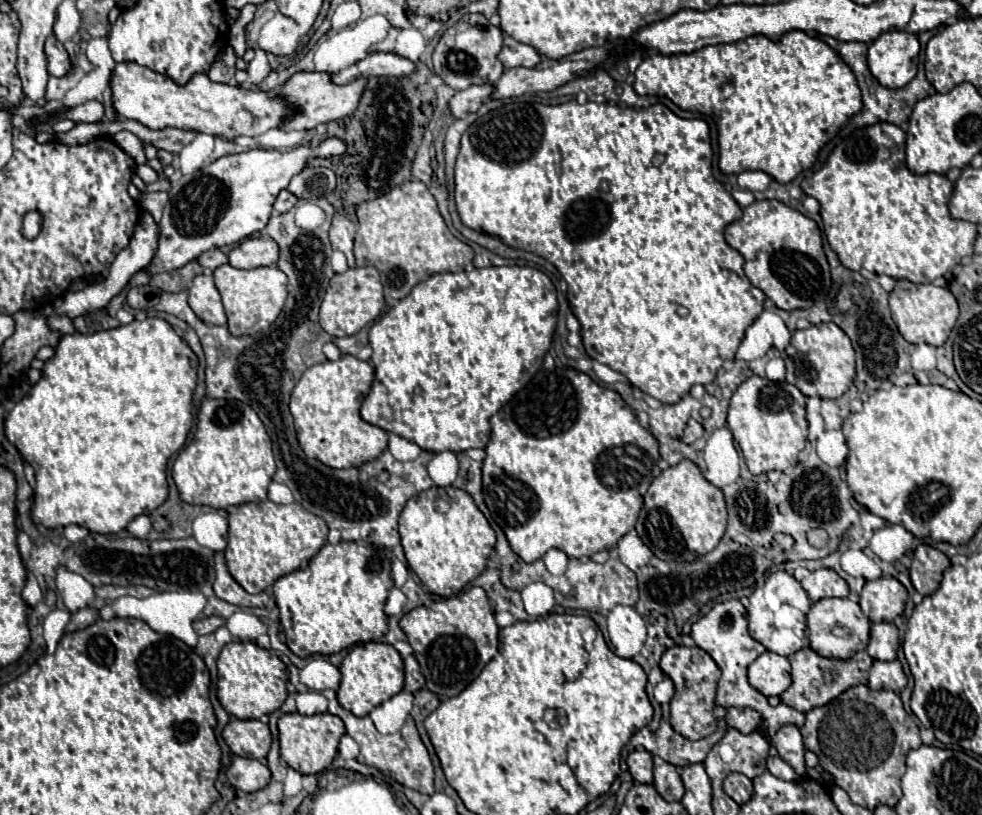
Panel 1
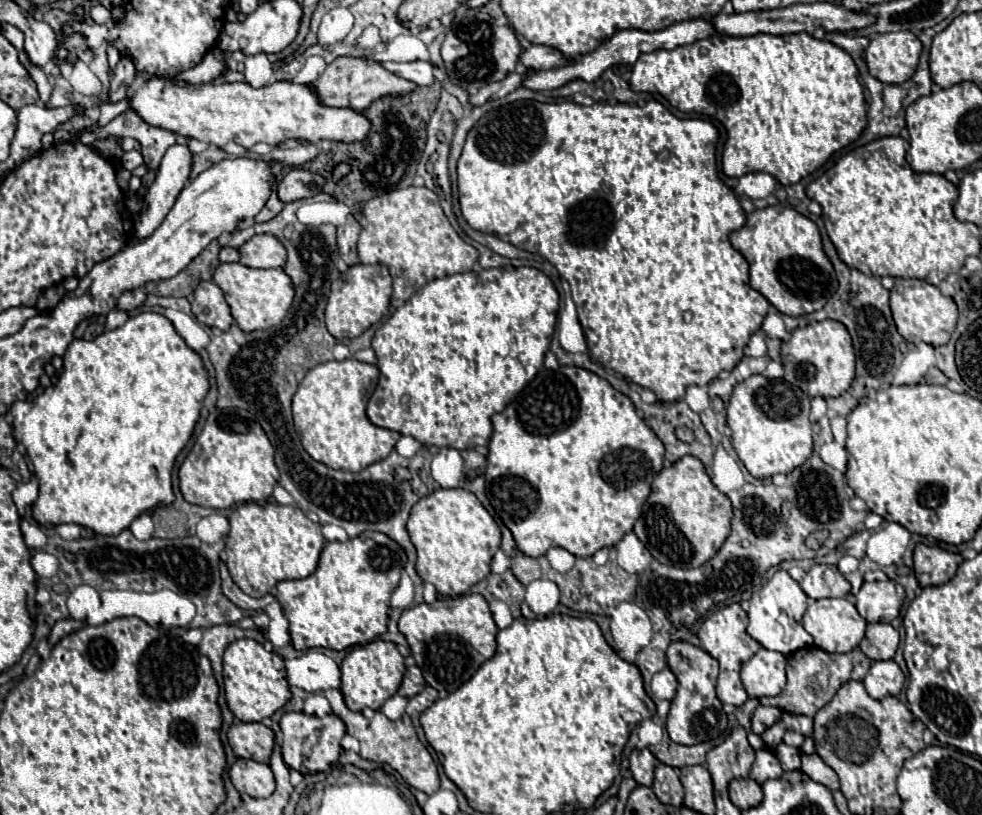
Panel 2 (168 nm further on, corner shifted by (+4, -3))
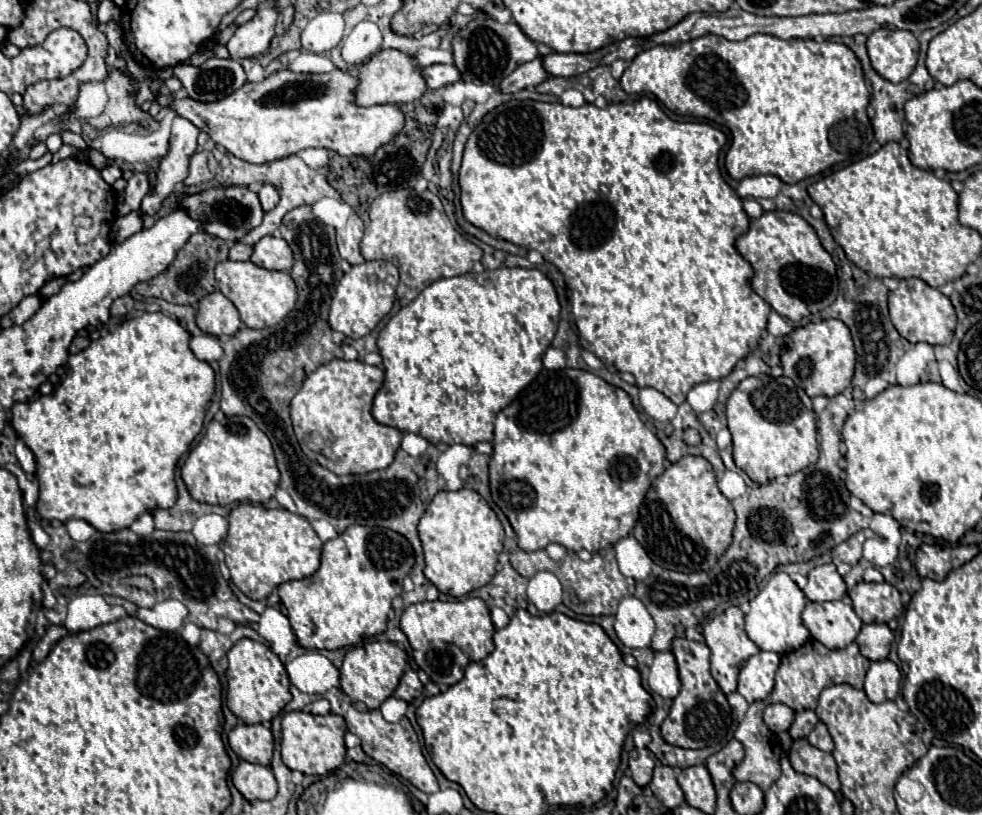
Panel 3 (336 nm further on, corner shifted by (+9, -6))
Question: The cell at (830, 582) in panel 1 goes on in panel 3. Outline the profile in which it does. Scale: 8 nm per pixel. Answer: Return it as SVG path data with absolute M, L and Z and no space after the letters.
M824 564L808 572L808 584L804 588L804 594L812 602L840 600L846 594L846 584L842 576L836 572L834 564Z

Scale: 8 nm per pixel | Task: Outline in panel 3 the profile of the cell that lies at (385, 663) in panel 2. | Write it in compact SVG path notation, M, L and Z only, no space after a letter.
M368 640L346 652L342 668L340 668L340 686L342 686L344 694L350 696L352 702L362 702L370 710L374 710L386 698L390 698L392 692L396 690L396 686L404 674L404 668L406 668L406 658L408 658L406 652L392 642Z

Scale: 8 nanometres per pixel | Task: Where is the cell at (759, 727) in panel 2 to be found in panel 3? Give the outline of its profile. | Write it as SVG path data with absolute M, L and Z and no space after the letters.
M768 704L764 710L764 724L774 732L780 734L790 728L794 720L794 710L790 710L784 704Z

